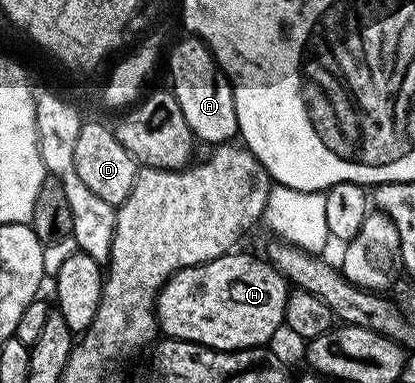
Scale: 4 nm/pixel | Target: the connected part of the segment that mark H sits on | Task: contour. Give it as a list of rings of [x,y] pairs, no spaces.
[[[235,250],[200,266],[181,268],[158,291],[159,329],[167,337],[191,340],[220,352],[269,345],[278,327],[283,327],[286,299],[292,288],[269,260],[258,256],[245,256],[242,250]]]

